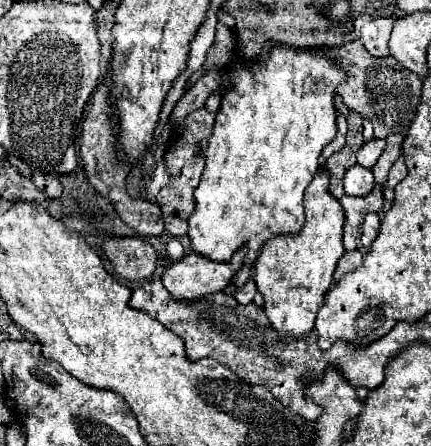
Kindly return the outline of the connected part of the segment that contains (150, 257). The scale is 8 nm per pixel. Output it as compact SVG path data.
M112 238L102 244L102 252L116 270L116 274L128 282L148 280L158 264L156 250L140 238Z

